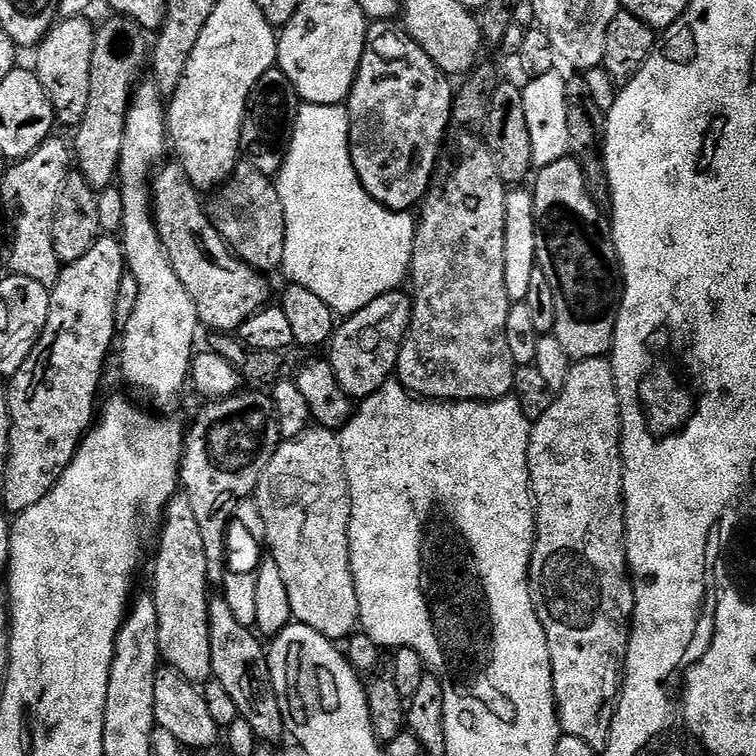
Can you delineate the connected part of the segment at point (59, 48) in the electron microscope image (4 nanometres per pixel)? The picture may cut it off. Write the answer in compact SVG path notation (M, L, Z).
M87 15L57 19L34 49L34 71L61 125L75 126L82 122L82 118L86 118L86 106L90 102L90 66L94 62L94 38L97 30L97 25L91 24L88 19Z

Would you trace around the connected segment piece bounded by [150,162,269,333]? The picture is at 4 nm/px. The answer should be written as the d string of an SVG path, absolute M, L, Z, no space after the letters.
M179 162L171 163L165 163L153 175L150 185L152 211L162 246L170 258L170 266L174 266L174 274L186 286L186 294L194 298L201 325L205 329L235 333L246 318L269 303L268 284L264 281L267 279L229 249L218 230L214 230L202 200L200 204L201 193L188 181L184 167Z

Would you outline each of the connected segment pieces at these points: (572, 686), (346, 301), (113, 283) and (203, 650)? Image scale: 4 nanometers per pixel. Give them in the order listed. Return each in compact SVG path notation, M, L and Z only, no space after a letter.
M599 356L598 358L578 360L573 363L570 374L566 378L566 386L561 392L555 393L550 410L546 410L546 414L542 414L542 418L538 418L532 424L532 437L530 438L530 446L528 447L528 473L532 479L532 499L536 510L536 545L532 548L532 561L530 562L530 570L528 571L528 585L532 591L534 610L542 622L542 630L546 630L546 642L550 646L550 662L552 663L554 694L556 695L556 712L560 716L560 727L563 735L582 738L582 742L586 742L592 748L600 750L608 743L608 735L612 729L612 715L616 712L616 701L620 698L620 685L624 674L624 659L628 656L630 621L632 611L634 610L634 590L632 589L632 578L628 570L628 551L624 545L624 463L620 457L620 399L618 398L618 390L616 389L616 379L614 378L611 359Z
M305 104L296 110L296 125L284 165L274 183L282 198L286 214L286 250L282 272L291 283L306 286L318 294L333 314L340 318L353 316L362 306L370 306L374 298L397 291L409 279L412 247L416 237L417 217L411 211L392 212L382 206L362 186L352 161L349 144L350 122L347 107L339 104Z
M104 234L94 242L94 246L90 246L90 250L86 250L86 254L82 254L82 258L78 258L78 262L65 264L61 267L58 282L50 289L50 310L46 318L46 326L40 335L40 341L34 346L34 350L26 358L26 362L22 362L20 369L11 376L8 384L8 409L10 410L12 425L10 426L10 458L6 462L6 478L2 481L2 494L6 498L9 513L19 514L30 510L30 506L34 506L34 502L42 502L42 498L46 498L46 494L50 494L50 490L58 482L58 478L66 470L68 463L74 458L74 454L80 448L81 440L87 436L94 423L94 417L98 412L96 391L99 390L100 379L104 376L104 359L107 358L108 351L112 348L112 339L115 336L117 339L118 336L114 306L118 302L118 282L122 282L122 274L125 270L123 243L115 235Z
M177 494L164 510L159 525L160 545L152 564L150 595L158 610L158 646L163 663L178 670L197 686L213 679L210 662L210 581L206 570L206 549L194 509L187 494Z

